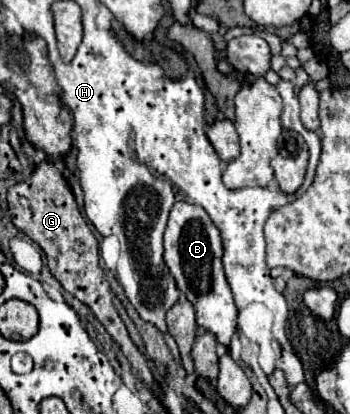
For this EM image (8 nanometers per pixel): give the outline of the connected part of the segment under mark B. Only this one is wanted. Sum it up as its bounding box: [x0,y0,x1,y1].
[165,202,237,346]

